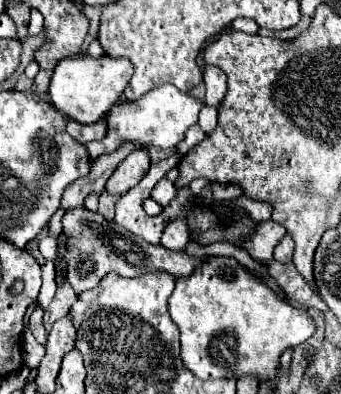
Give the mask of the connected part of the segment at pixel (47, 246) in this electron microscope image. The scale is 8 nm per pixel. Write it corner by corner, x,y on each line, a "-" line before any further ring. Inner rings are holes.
47,236
39,242
39,250
46,260
55,261
57,258
57,238

